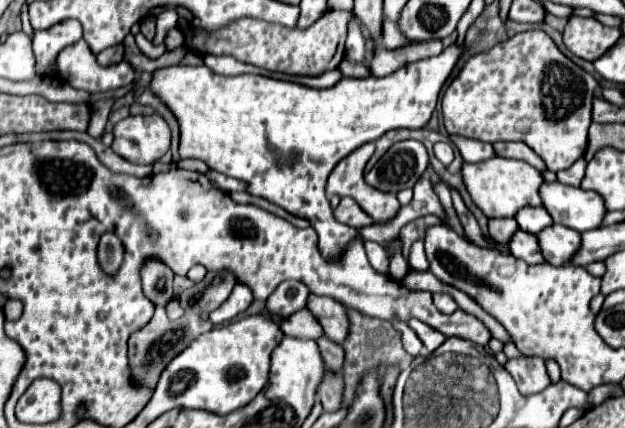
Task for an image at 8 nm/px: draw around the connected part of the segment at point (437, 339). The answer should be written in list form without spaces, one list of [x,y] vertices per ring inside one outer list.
[[[409,319],[408,325],[415,331],[415,333],[417,333],[417,337],[423,341],[423,345],[425,345],[425,349],[427,349],[429,353],[433,353],[433,351],[445,341],[443,333],[431,329],[429,325],[421,323],[419,319]]]

